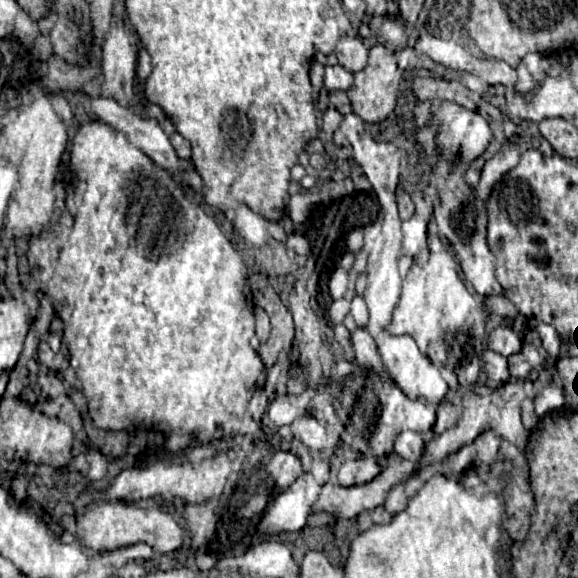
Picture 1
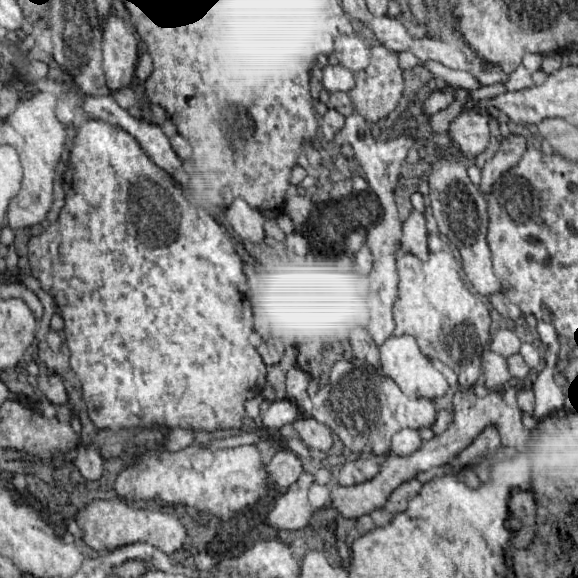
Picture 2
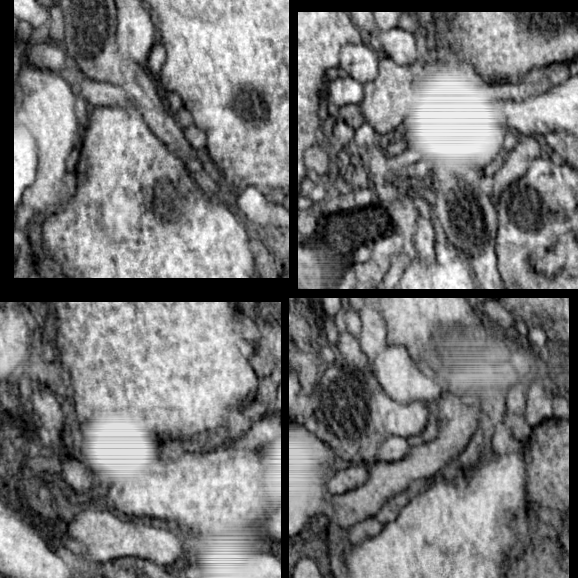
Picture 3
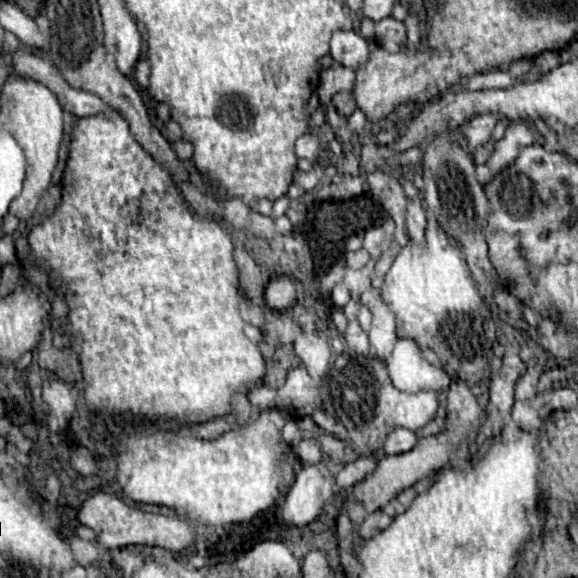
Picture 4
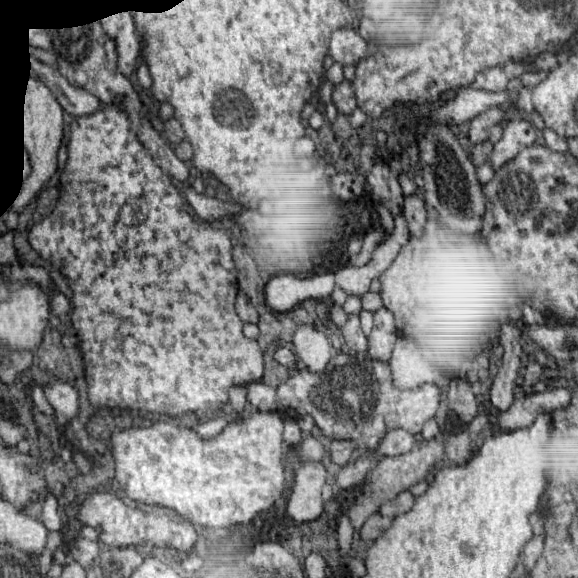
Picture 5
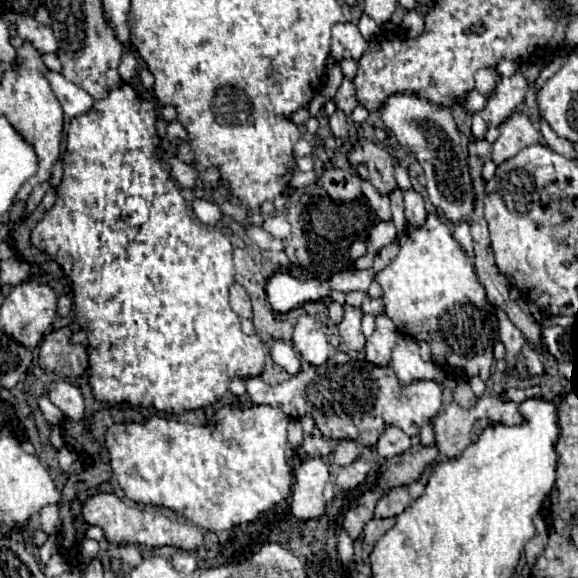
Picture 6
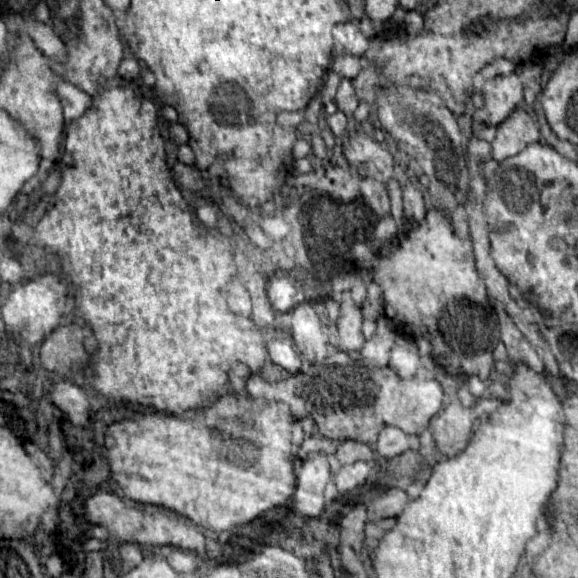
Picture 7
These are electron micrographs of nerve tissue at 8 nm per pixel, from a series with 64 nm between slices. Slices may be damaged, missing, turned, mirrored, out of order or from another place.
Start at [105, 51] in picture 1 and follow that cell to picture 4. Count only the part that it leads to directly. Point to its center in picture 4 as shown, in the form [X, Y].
[124, 40]

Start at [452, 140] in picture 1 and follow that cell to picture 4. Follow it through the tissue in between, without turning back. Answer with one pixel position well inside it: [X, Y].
[479, 129]

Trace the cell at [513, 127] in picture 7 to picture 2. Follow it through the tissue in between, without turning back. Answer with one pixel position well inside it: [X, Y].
[511, 151]

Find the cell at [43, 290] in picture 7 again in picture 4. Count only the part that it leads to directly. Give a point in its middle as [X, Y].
[16, 323]

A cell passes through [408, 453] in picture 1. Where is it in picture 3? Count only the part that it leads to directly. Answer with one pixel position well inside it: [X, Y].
[395, 448]

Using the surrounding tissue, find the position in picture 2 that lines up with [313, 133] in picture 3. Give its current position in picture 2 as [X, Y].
[304, 121]

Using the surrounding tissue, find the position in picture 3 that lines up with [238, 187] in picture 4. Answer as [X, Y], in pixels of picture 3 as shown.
[252, 176]

